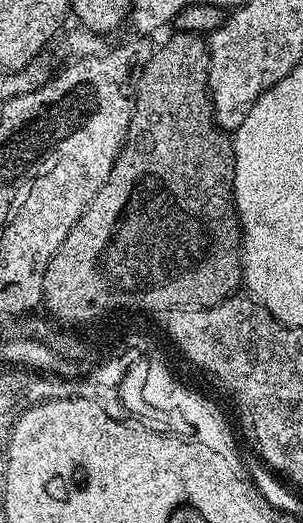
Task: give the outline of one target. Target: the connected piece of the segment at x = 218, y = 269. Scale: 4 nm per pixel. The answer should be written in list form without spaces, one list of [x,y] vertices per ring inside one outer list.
[[[173,32],[171,36],[172,38],[161,49],[151,50],[143,71],[136,78],[134,111],[128,134],[106,183],[102,183],[98,195],[94,195],[86,211],[82,211],[78,223],[74,223],[66,239],[62,239],[58,251],[46,267],[42,300],[57,313],[57,316],[64,317],[64,320],[84,321],[100,313],[102,307],[123,305],[124,302],[135,302],[136,305],[159,309],[175,304],[212,304],[213,302],[218,304],[225,301],[227,297],[233,296],[239,290],[236,288],[241,288],[244,264],[240,254],[242,248],[240,217],[236,214],[234,199],[234,147],[232,137],[221,129],[212,117],[212,97],[208,94],[208,43],[199,33]]]

